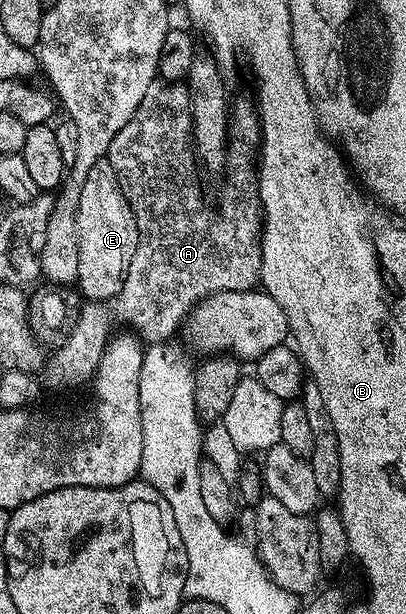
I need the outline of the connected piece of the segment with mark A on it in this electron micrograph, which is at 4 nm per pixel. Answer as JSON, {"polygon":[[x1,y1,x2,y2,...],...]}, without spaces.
{"polygon":[[155,84,147,92,147,96,143,96,143,100,139,104,139,108,135,112,135,116,131,116,131,120,127,120,127,124,123,124,121,131,115,136,115,140,111,140,111,148,107,155,107,161,111,164,111,168,115,172,115,176,121,185,123,196,127,200,127,204,131,208,131,212,135,216,135,224,137,225,137,247,135,248,135,256,131,260,131,268,127,268,127,276,125,283,115,299,117,305,117,314,123,321,129,322,128,329,136,334,138,339,145,344,161,344,169,338,173,333,182,329,183,323,188,319,190,312,198,302,202,302,207,296,218,294,219,292,227,292,228,290,252,290,261,281,261,247,259,245,259,231,263,225,262,215,259,213,259,206,252,197,244,198,243,195,237,194,234,198,225,198,221,202,221,214,217,214,213,219,209,219,207,215,201,211,201,194,197,191,197,186,193,183,193,168,195,169,194,152,192,148,192,116,189,108,189,94,186,87,181,84]]}

